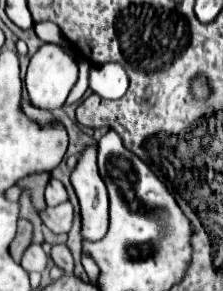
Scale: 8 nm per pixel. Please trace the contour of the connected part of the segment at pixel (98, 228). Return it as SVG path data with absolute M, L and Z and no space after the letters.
M94 146L82 152L70 180L80 200L82 236L88 242L100 240L102 236L106 236L110 220L108 220L108 192L98 174Z

